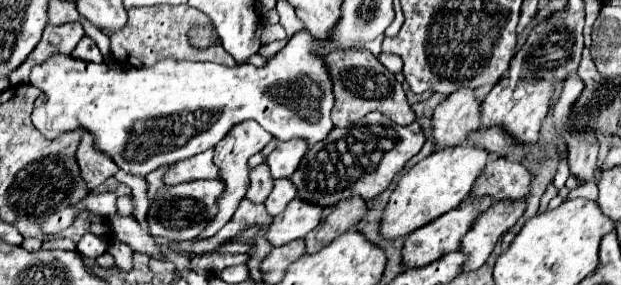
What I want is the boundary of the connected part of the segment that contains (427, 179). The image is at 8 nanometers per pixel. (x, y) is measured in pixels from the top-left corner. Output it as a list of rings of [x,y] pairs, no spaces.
[[[478,147],[444,149],[422,159],[408,173],[404,173],[400,181],[396,183],[382,215],[380,235],[384,239],[406,237],[418,227],[424,227],[436,217],[456,209],[464,201],[464,197],[470,193],[470,187],[476,181],[476,177],[484,171],[486,159],[488,159],[488,151]]]

